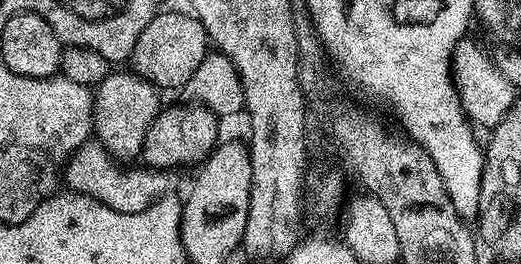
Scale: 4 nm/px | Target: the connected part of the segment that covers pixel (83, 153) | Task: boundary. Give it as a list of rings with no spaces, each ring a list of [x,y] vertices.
[[[91,139],[83,143],[66,160],[64,185],[67,190],[83,193],[85,197],[91,197],[108,207],[112,207],[112,211],[124,211],[125,213],[144,211],[155,201],[171,192],[171,174],[164,169],[149,167],[133,169],[134,167],[133,164],[117,161],[98,140]]]

